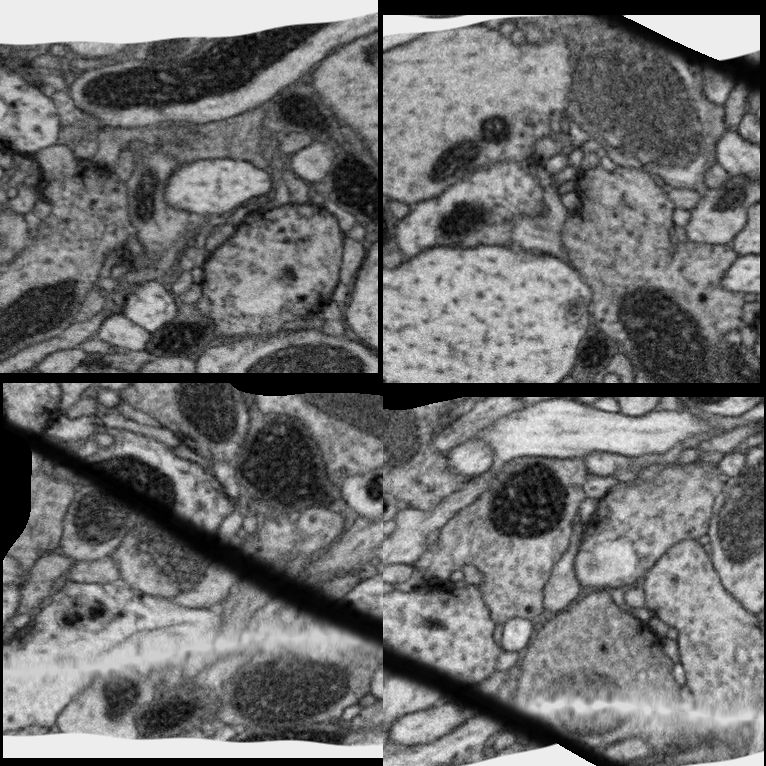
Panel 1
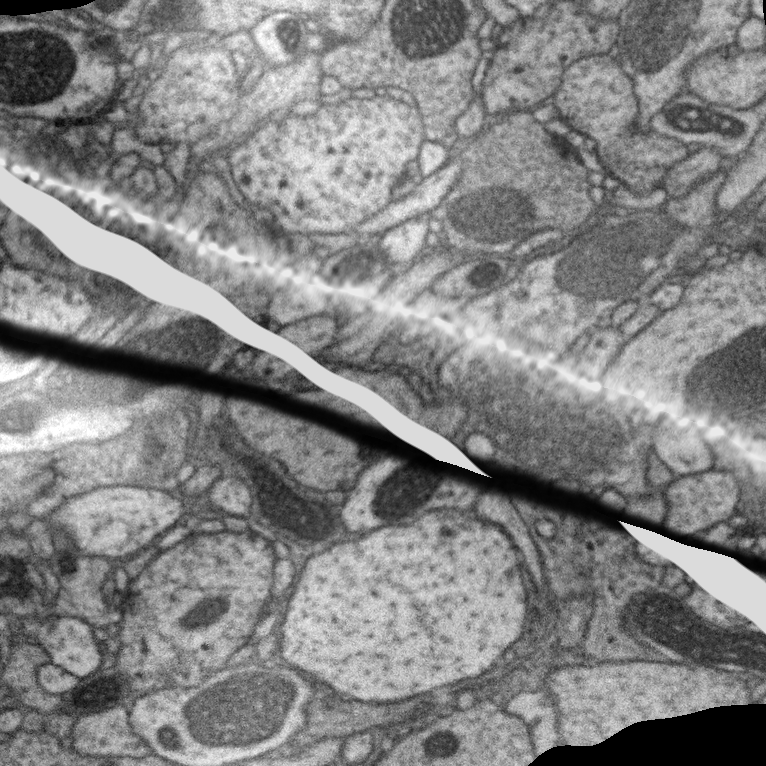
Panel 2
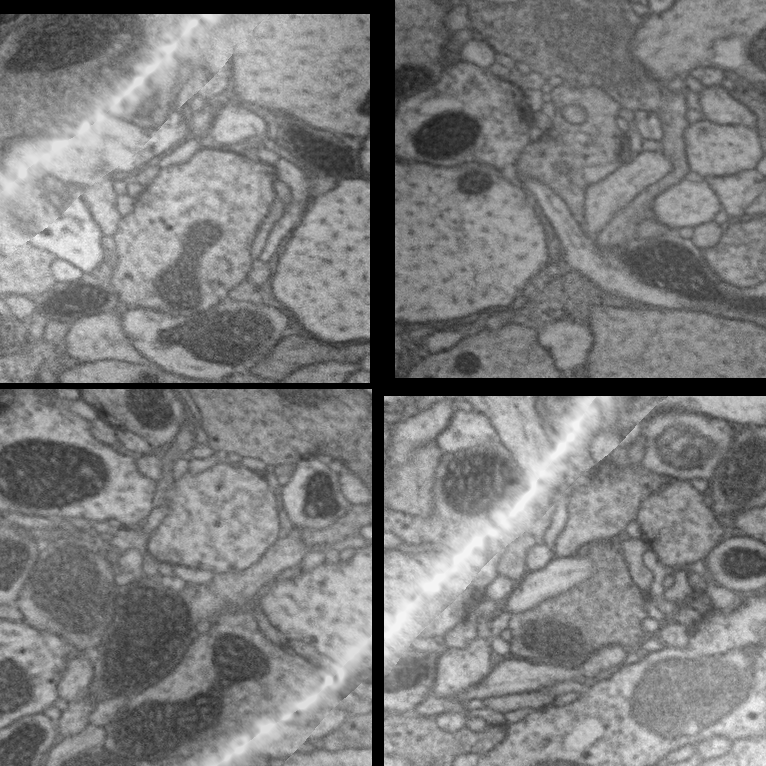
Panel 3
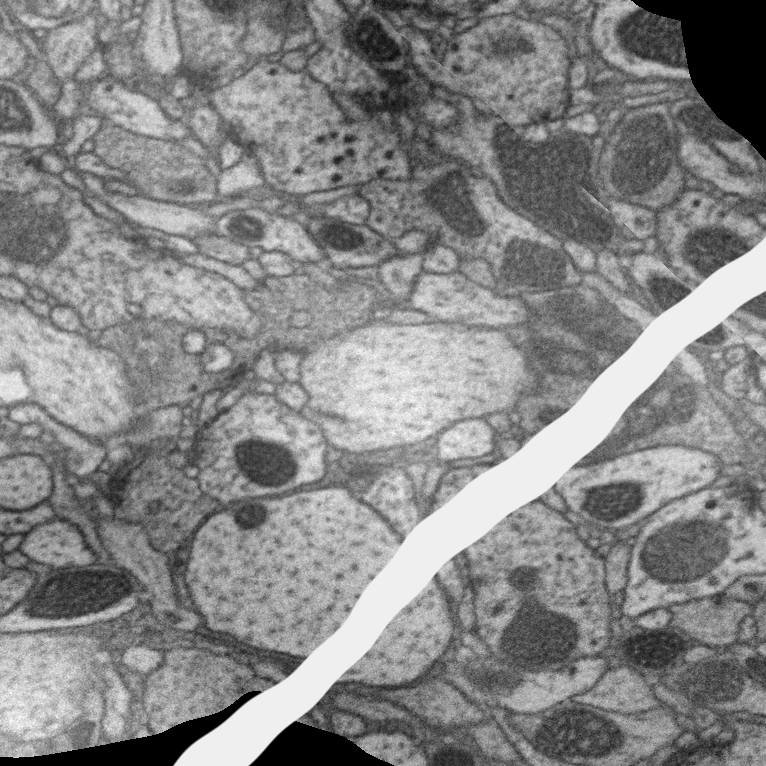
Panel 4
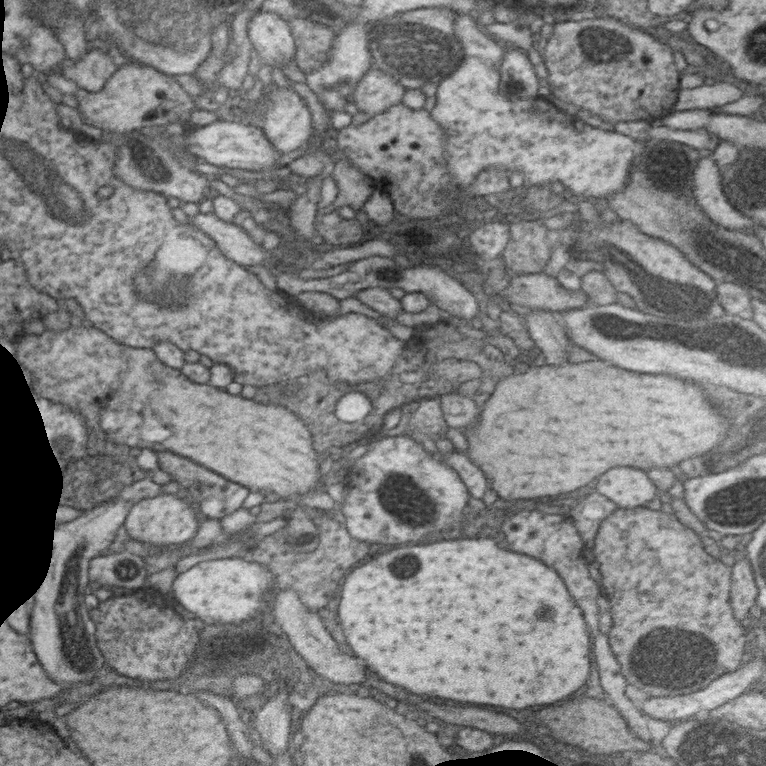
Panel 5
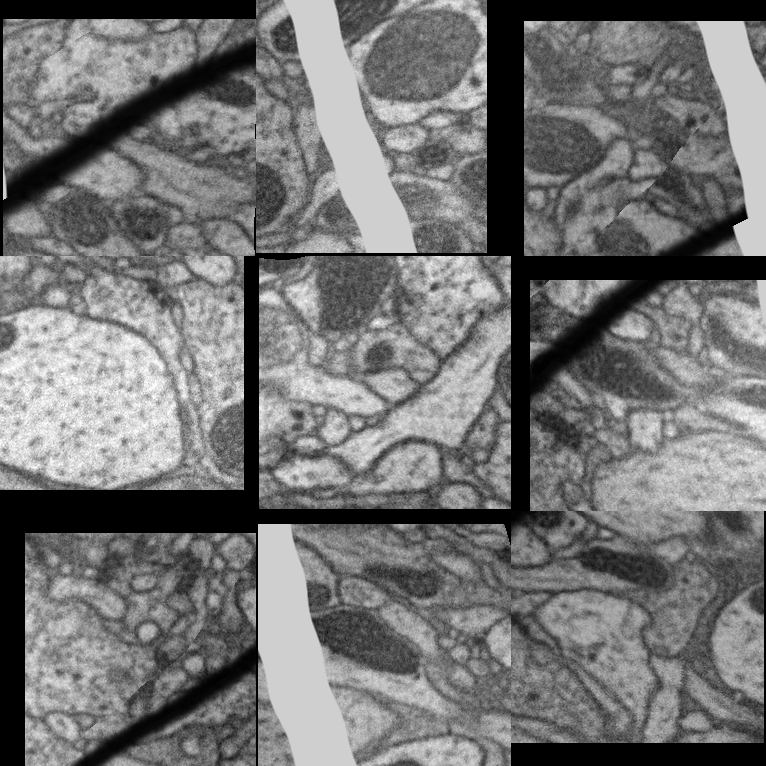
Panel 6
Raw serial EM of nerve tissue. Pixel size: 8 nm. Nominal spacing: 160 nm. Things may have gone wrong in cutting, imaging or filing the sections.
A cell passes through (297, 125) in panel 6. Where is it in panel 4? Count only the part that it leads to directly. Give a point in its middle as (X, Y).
(614, 564)

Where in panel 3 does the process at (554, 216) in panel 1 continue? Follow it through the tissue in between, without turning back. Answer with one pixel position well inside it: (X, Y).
(666, 272)

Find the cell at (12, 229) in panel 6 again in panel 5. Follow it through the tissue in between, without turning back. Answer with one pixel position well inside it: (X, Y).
(705, 180)

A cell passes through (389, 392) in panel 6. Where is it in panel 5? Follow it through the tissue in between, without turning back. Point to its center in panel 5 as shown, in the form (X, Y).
(272, 37)

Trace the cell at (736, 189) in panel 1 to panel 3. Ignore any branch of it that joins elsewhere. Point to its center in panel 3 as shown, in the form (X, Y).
(602, 201)

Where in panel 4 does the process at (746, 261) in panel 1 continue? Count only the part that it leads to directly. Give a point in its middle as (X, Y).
(57, 545)

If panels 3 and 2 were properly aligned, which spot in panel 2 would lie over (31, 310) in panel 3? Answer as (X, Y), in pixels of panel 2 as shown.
(33, 721)

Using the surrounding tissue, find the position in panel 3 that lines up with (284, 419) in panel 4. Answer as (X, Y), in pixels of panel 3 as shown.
(446, 90)

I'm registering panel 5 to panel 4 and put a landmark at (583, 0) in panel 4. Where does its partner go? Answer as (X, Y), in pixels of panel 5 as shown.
(691, 7)

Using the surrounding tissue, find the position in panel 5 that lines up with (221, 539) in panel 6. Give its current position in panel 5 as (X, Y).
(335, 190)

